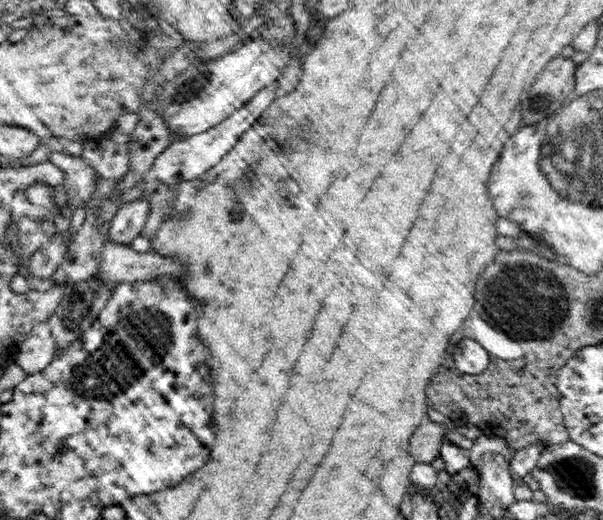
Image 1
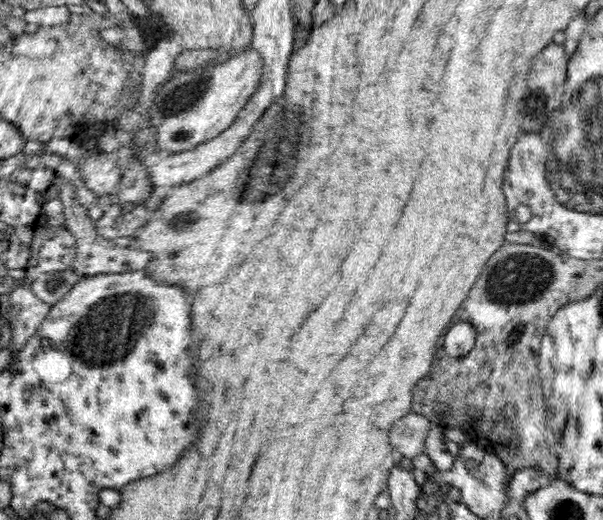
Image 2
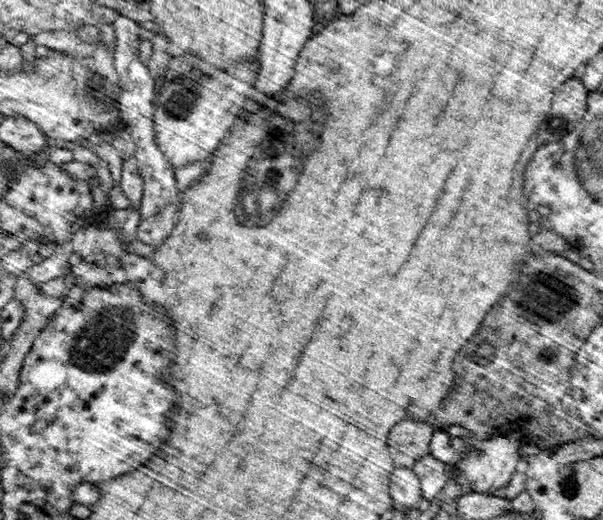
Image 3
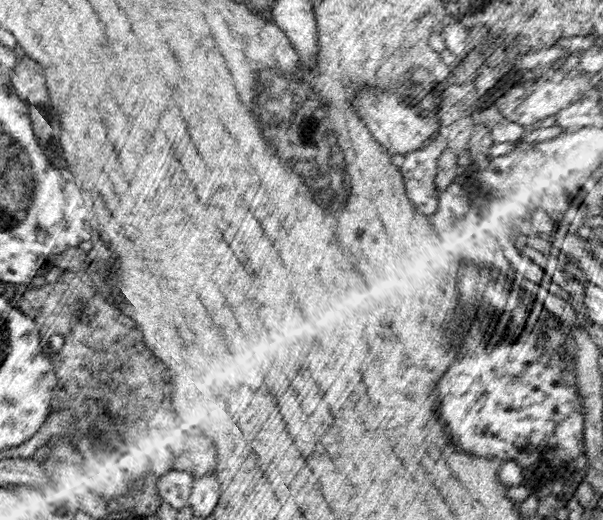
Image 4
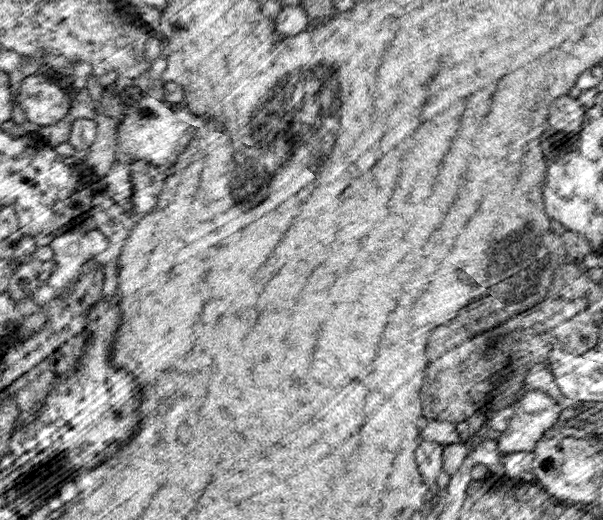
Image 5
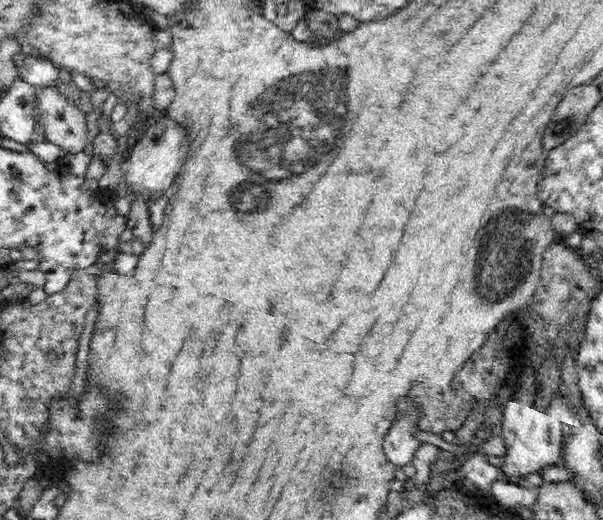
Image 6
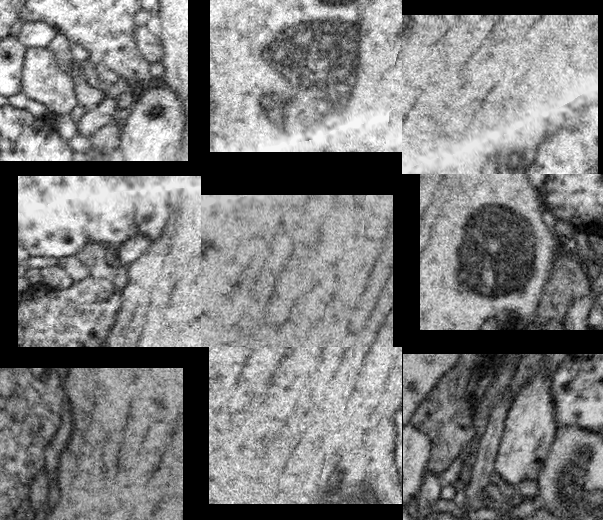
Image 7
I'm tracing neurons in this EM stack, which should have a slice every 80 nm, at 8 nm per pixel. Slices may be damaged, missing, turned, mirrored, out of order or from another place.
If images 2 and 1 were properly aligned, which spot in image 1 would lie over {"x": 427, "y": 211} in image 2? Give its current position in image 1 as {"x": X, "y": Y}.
{"x": 400, "y": 225}

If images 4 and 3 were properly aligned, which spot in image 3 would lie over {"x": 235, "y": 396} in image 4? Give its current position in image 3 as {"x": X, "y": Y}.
{"x": 357, "y": 406}

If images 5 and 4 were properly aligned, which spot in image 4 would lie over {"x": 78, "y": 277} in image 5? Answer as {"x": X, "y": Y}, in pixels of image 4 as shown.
{"x": 505, "y": 262}

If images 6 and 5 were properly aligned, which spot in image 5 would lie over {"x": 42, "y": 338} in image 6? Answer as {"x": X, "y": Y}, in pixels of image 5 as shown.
{"x": 51, "y": 330}

